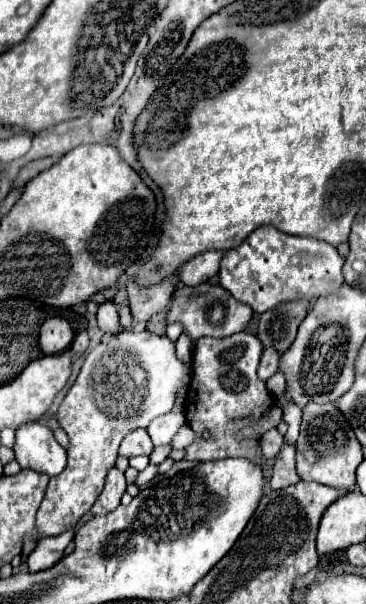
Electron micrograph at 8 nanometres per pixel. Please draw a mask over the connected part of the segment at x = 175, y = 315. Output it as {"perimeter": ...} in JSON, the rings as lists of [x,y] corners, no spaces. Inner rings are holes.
{"perimeter":[[[201,283],[197,287],[179,287],[173,293],[171,309],[167,313],[167,323],[181,321],[185,331],[193,341],[199,337],[229,337],[233,333],[239,333],[247,327],[247,323],[253,317],[253,309],[241,301],[237,301],[227,289],[223,289],[217,283]]]}

